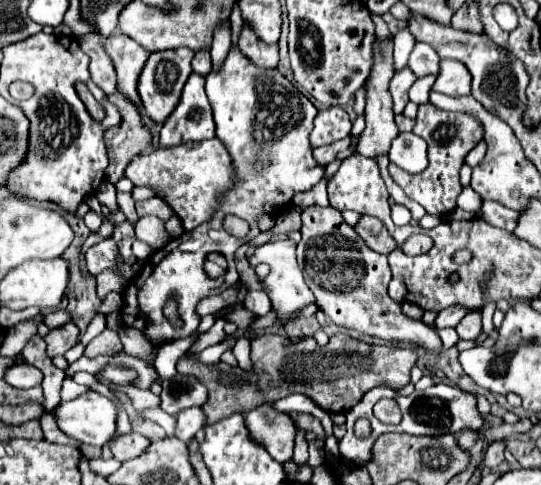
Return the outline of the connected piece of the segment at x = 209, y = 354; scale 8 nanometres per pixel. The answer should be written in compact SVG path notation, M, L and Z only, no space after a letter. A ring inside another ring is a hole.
M231 338L220 342L219 344L207 347L199 354L194 355L194 359L205 364L215 365L220 362L220 356L229 349L232 349L237 341L237 338Z

